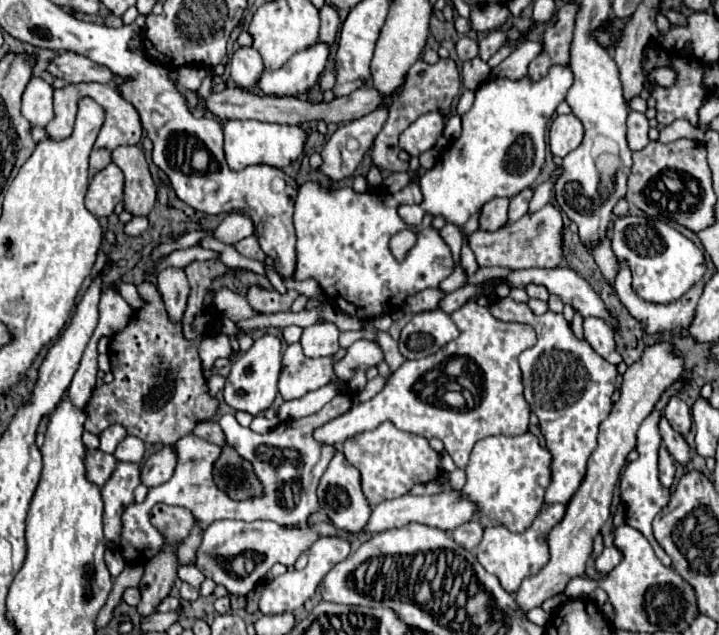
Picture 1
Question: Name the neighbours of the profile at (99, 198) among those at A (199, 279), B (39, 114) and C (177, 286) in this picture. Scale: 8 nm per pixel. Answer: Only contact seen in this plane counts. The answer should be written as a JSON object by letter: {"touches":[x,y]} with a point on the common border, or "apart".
{"A":"apart","B":"apart","C":"apart"}

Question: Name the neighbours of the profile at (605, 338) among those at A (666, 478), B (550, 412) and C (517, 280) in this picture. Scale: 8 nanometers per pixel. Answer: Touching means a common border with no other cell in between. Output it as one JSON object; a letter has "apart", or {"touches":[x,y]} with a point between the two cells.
{"A":"apart","B":{"touches":[597,353]},"C":{"touches":[600,318]}}

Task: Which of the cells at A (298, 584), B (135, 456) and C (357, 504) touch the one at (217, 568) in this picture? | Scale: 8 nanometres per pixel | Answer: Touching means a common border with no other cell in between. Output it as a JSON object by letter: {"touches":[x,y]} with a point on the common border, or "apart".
{"A":{"touches":[328,535]},"B":"apart","C":{"touches":[343,529]}}

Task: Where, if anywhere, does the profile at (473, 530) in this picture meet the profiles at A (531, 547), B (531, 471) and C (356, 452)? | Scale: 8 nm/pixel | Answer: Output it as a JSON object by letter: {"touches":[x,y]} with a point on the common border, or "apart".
{"A":{"touches":[480,540]},"B":{"touches":[480,522]},"C":"apart"}

